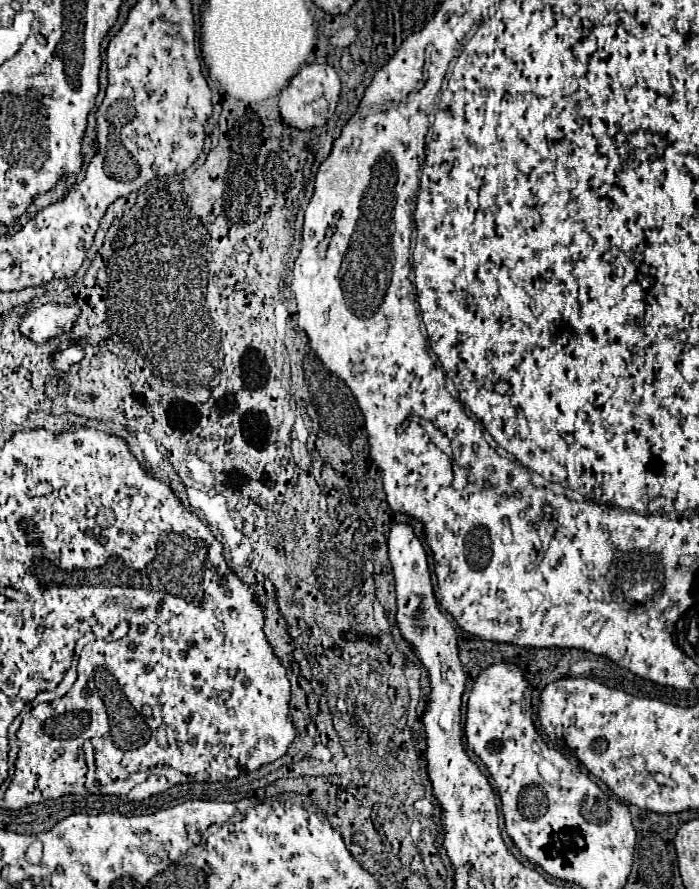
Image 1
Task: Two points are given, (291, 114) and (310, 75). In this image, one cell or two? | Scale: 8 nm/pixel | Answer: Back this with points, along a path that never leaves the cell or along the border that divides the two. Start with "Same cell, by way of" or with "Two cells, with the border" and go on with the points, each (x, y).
Same cell, by way of (304, 95)

